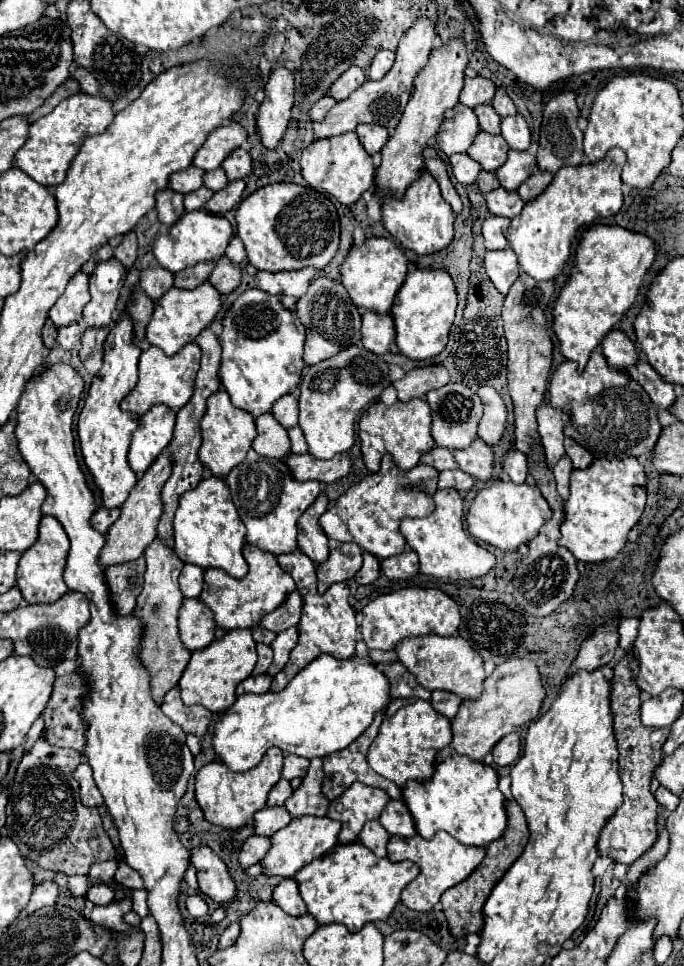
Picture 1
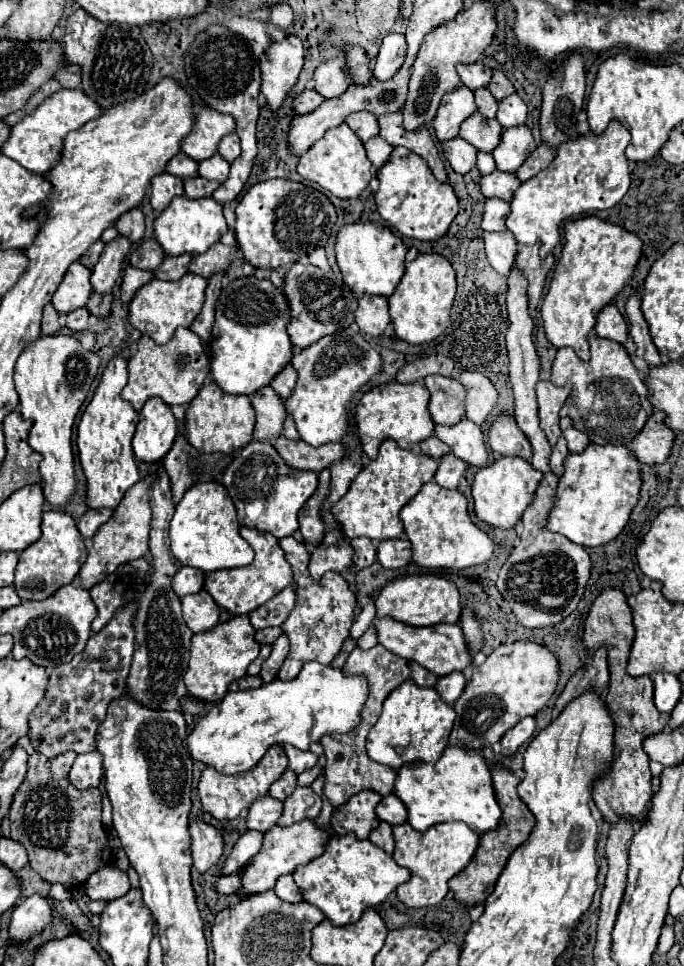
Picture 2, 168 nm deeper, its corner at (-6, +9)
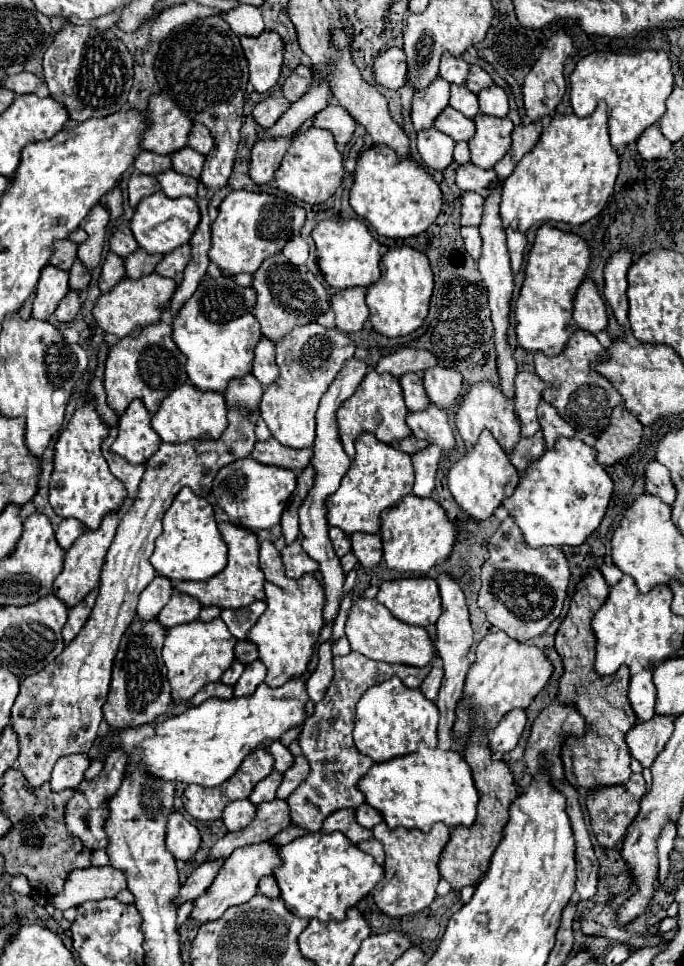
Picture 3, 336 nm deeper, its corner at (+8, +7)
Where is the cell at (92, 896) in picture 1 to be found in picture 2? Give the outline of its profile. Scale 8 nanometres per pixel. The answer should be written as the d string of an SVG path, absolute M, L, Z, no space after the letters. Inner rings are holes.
M105 866L89 876L85 884L85 894L91 900L113 900L123 896L131 888L129 878L115 866Z

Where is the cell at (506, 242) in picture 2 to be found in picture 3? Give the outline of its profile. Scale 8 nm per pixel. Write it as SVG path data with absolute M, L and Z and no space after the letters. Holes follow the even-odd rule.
M463 226L461 228L461 236L463 236L463 242L465 242L465 250L477 260L477 256L481 254L481 234L479 234L479 228Z

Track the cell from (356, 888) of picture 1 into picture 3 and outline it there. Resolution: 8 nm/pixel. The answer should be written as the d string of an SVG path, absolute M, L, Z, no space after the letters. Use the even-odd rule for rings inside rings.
M317 832L303 834L293 842L281 846L281 866L273 870L273 876L261 878L259 894L277 898L281 890L285 906L295 916L331 922L343 920L345 912L355 906L361 898L365 898L379 880L383 880L383 868L377 866L373 856L361 852L353 842L349 842L345 834Z

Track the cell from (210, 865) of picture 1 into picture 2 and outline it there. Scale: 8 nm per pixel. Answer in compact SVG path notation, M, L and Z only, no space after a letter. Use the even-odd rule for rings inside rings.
M191 822L191 852L193 852L193 866L205 874L207 870L215 868L219 856L223 854L223 836L221 832L205 822Z

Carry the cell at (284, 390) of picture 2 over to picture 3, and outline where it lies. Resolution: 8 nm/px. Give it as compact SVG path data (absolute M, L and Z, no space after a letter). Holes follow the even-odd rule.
M261 336L259 344L255 346L255 358L253 358L253 368L251 374L263 384L267 386L269 382L273 382L277 378L277 364L275 364L275 344L271 340L267 340L265 336Z

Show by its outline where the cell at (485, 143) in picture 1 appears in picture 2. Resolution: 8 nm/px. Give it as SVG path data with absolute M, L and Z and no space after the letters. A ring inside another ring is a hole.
M477 112L467 118L467 122L463 122L459 136L481 152L493 152L501 142L501 132L503 128L497 120L487 120Z

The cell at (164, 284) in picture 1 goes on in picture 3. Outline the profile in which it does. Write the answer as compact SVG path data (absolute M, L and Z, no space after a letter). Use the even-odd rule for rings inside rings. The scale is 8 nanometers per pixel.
M123 222L119 226L115 226L115 232L109 238L109 250L113 250L117 256L125 258L135 248L137 248L137 242L133 240L133 234L131 234L129 226L123 224Z

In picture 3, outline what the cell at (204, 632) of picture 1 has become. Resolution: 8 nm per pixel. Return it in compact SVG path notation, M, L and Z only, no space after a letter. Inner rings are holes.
M173 590L169 602L161 608L157 620L159 620L159 624L171 628L171 626L177 626L177 624L185 624L185 622L197 620L199 612L201 612L199 600L195 600L189 594L181 594L181 592Z

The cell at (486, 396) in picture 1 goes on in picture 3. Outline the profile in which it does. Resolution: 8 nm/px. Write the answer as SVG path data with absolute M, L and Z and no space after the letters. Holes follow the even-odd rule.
M433 366L423 372L423 388L435 406L451 410L463 394L463 378L453 368Z

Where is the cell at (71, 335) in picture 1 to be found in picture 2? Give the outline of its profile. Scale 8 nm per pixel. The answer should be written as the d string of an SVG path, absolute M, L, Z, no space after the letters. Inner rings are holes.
M79 308L79 310L73 310L67 314L67 328L71 332L83 332L87 328L87 322L89 322L87 308Z

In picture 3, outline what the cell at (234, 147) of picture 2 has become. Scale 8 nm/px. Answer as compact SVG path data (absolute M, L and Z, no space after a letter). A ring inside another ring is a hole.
M193 122L193 128L189 132L189 148L201 152L203 156L207 156L213 148L213 136L209 132L209 128L205 128L201 122Z

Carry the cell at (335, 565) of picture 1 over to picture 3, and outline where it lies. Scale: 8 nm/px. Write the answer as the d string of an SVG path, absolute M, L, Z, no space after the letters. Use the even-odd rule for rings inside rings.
M301 534L297 536L297 540L293 544L287 544L281 550L281 560L285 566L285 576L287 578L301 578L307 572L315 572L317 570L317 562L309 558L309 554L301 548Z

